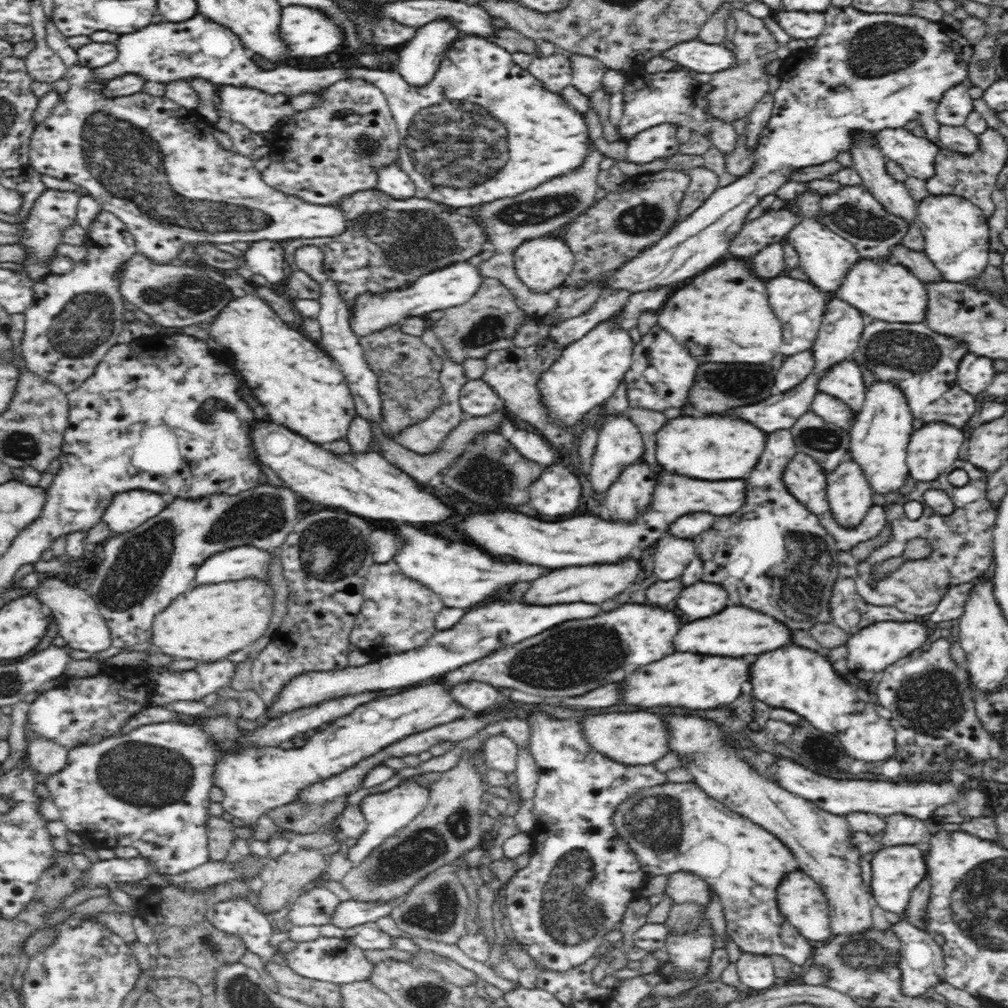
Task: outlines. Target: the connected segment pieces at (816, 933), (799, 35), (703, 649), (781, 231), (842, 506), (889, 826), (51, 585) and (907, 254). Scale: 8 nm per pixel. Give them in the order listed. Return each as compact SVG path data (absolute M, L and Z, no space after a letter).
M802 870L788 874L784 880L780 881L780 886L776 890L778 899L778 909L786 920L786 924L799 930L808 940L812 942L826 942L834 935L829 925L830 911L828 901L818 883L807 876Z
M784 9L773 13L773 17L782 29L796 40L816 38L822 34L826 24L823 12L787 11Z
M728 606L720 614L684 624L674 638L674 648L676 652L740 658L746 654L762 654L768 650L776 650L780 646L786 646L788 640L790 640L790 630L782 622L744 606Z
M787 207L765 211L757 219L744 222L730 244L729 257L749 259L770 244L785 243L787 234L801 221L801 216Z
M847 457L827 473L827 501L842 528L856 528L872 504L873 490L862 467Z
M894 814L886 818L886 828L884 829L883 838L888 840L880 840L882 846L900 846L900 844L922 844L930 840L930 830L926 828L924 822L910 818L910 816L902 816L902 814Z
M51 575L49 578L50 580L42 582L32 594L42 604L50 606L54 622L60 628L59 634L62 636L65 644L72 649L87 653L99 653L110 648L112 646L110 630L88 591L80 590L73 583L66 584L66 582L58 580L58 578L62 578L59 576Z
M896 246L890 250L889 256L894 257L894 262L900 262L910 269L923 283L932 284L934 281L941 281L942 273L938 267L925 255L910 251L908 247Z

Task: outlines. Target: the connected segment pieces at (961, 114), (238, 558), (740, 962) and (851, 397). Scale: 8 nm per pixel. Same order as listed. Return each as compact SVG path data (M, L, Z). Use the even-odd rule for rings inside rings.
M962 83L949 88L936 107L936 121L942 126L965 126L967 117L974 111L973 99Z
M238 546L210 556L198 568L198 584L218 584L224 580L242 580L246 576L266 578L270 554L255 546Z
M742 953L735 962L744 989L764 990L774 986L774 966L770 956Z
M846 358L828 370L817 390L843 400L855 416L864 404L867 390L862 373L853 360Z

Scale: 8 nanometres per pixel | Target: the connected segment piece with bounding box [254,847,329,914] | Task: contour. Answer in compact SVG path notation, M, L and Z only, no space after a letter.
M291 848L275 859L276 869L272 870L272 878L264 884L264 888L258 894L258 903L254 908L260 913L270 914L283 910L290 904L294 897L302 892L302 888L318 879L328 869L328 858L316 849L312 848Z

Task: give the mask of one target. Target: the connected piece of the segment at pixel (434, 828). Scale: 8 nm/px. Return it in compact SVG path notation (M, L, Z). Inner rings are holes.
M483 745L480 750L467 751L457 764L444 771L430 786L429 801L408 826L396 836L386 838L370 856L353 868L341 880L350 893L351 899L358 902L388 902L403 897L420 881L439 868L450 865L456 858L474 851L487 841L480 830L480 817L483 815L482 794L486 791L486 772Z

